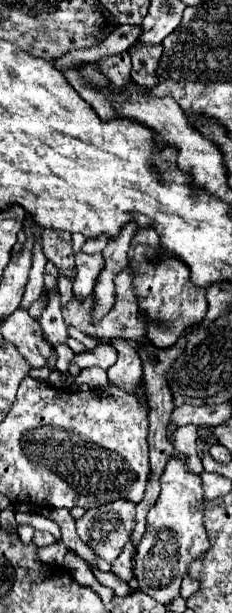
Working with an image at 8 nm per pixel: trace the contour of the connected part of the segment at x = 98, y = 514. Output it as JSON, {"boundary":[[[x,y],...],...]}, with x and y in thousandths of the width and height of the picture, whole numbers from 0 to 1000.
{"boundary":[[[491,816],[422,829],[388,829],[353,845],[328,848],[345,861],[345,878],[457,917],[483,917],[517,907],[526,891],[560,881],[560,871],[586,858],[578,848],[578,819]]]}

